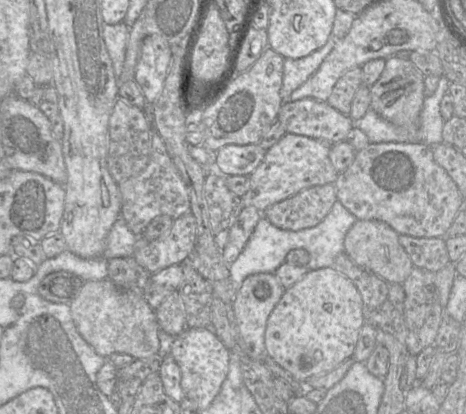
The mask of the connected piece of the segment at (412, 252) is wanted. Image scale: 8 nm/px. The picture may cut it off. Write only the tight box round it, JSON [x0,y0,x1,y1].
[398,235,450,273]

